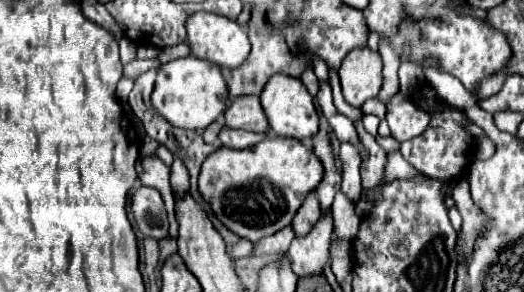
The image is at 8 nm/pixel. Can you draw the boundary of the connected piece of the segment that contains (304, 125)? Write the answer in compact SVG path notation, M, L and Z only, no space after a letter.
M287 75L271 77L265 85L265 89L261 91L261 107L267 115L271 131L281 135L281 137L307 139L307 137L313 137L317 133L319 117L317 117L317 111L313 105L313 97L305 89L305 85L295 77L287 77Z

